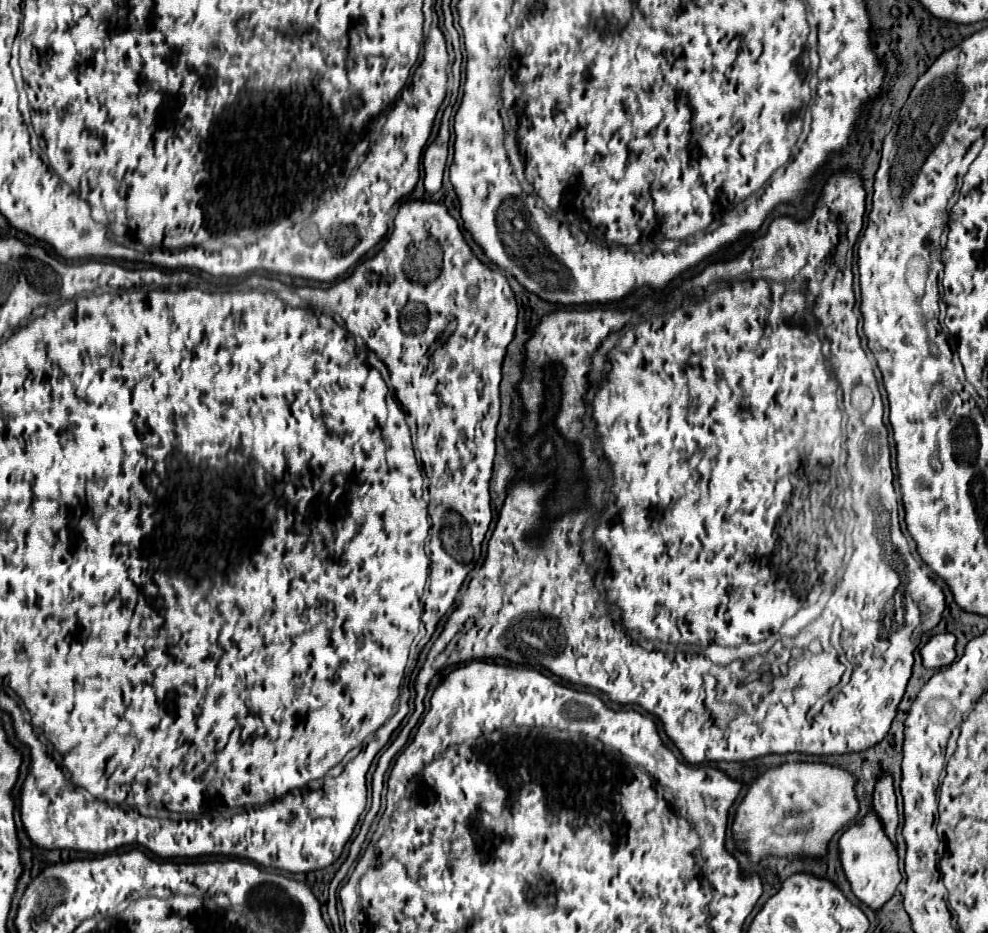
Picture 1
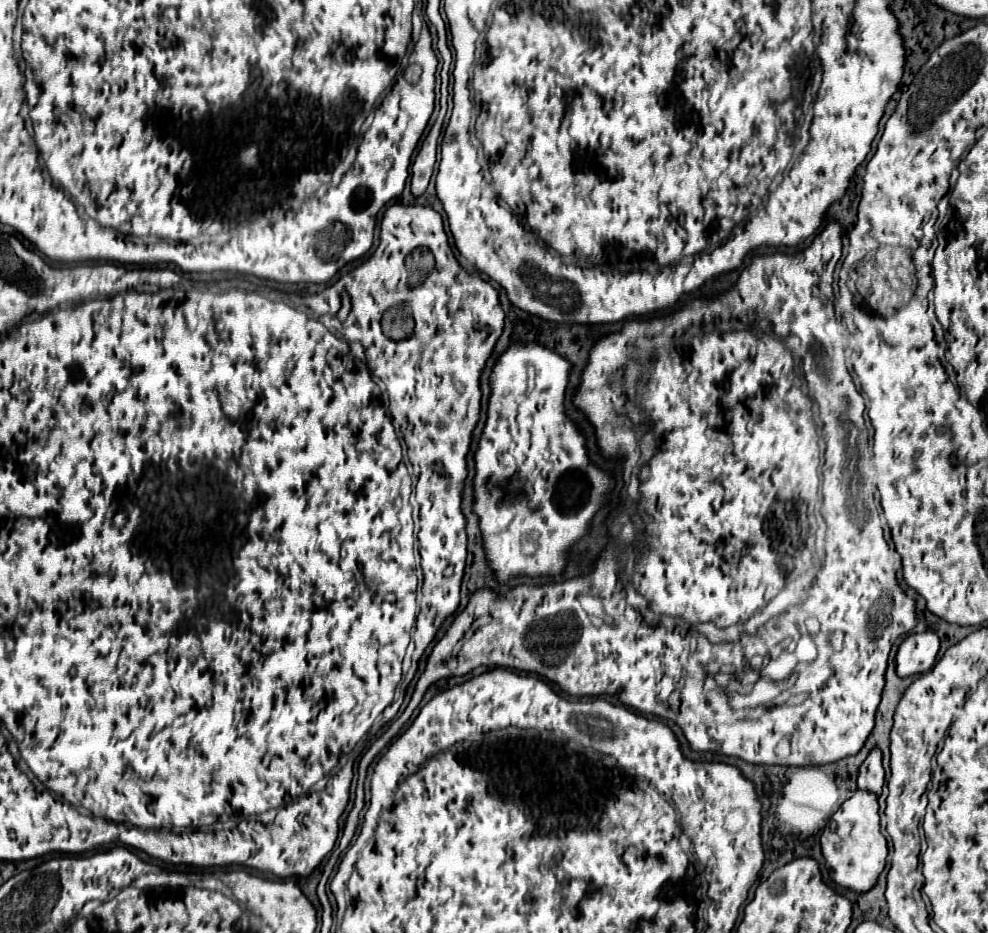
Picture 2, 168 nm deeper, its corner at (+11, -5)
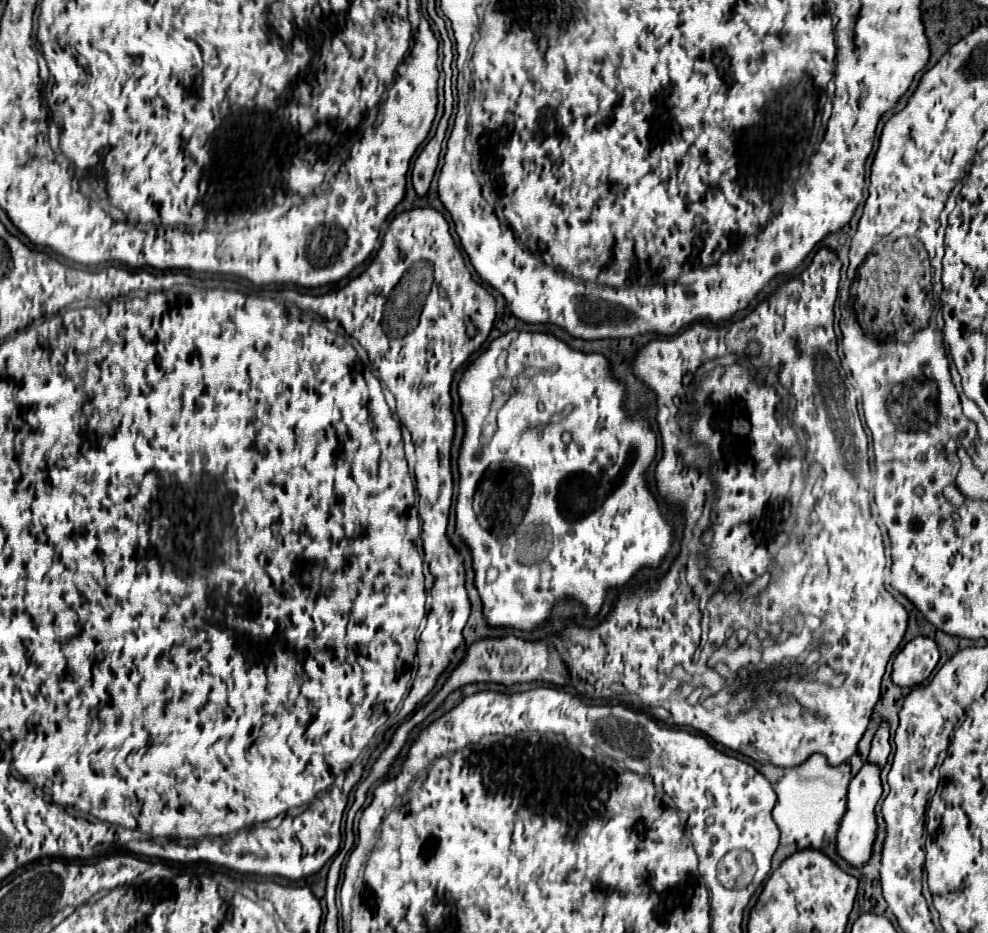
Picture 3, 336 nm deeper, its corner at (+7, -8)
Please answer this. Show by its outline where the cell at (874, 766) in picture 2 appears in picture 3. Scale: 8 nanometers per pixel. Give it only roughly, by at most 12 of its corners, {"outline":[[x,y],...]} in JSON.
{"outline":[[890,724],[874,734],[868,762],[886,764],[890,754]]}

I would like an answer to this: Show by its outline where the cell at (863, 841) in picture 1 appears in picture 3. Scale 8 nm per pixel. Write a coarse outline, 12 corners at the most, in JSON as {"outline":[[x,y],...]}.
{"outline":[[866,762],[848,786],[838,854],[862,868],[876,838],[882,796],[878,764]]}

